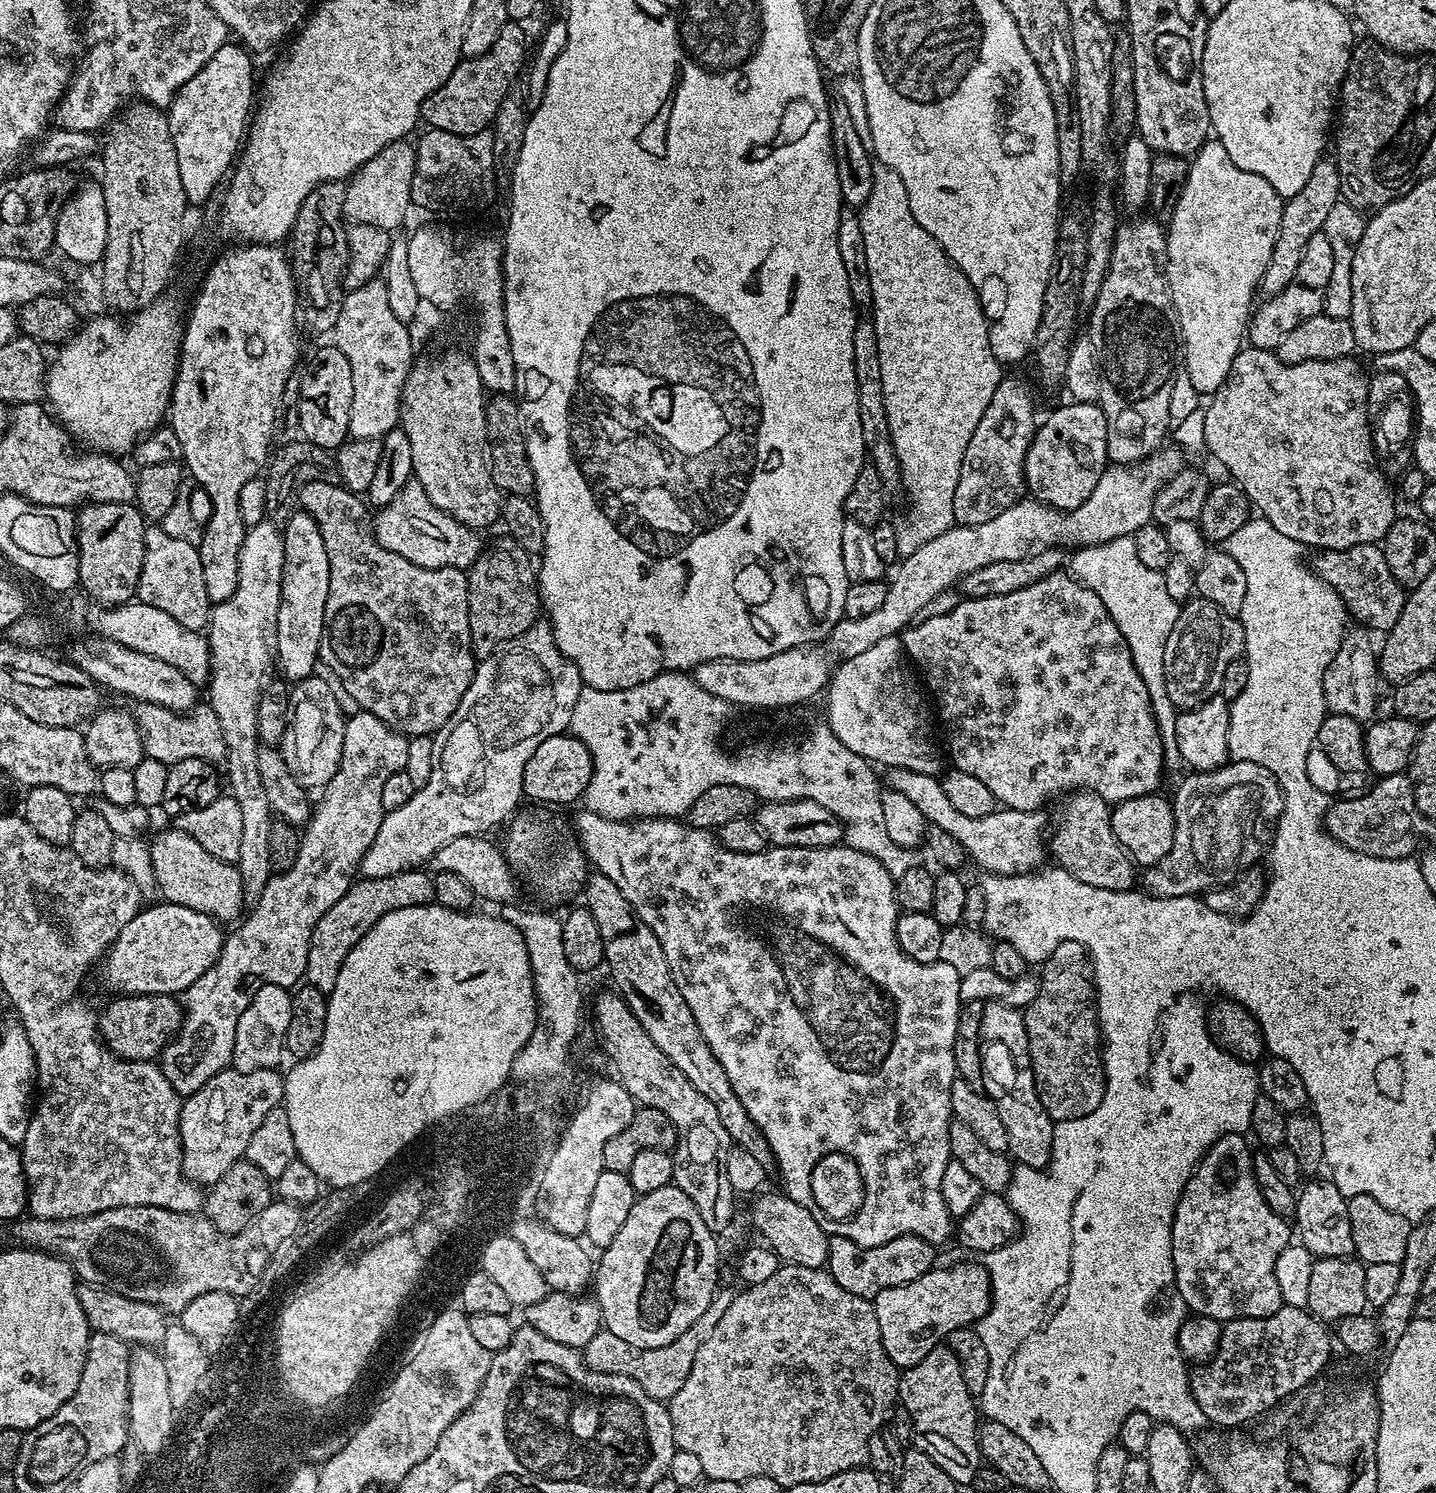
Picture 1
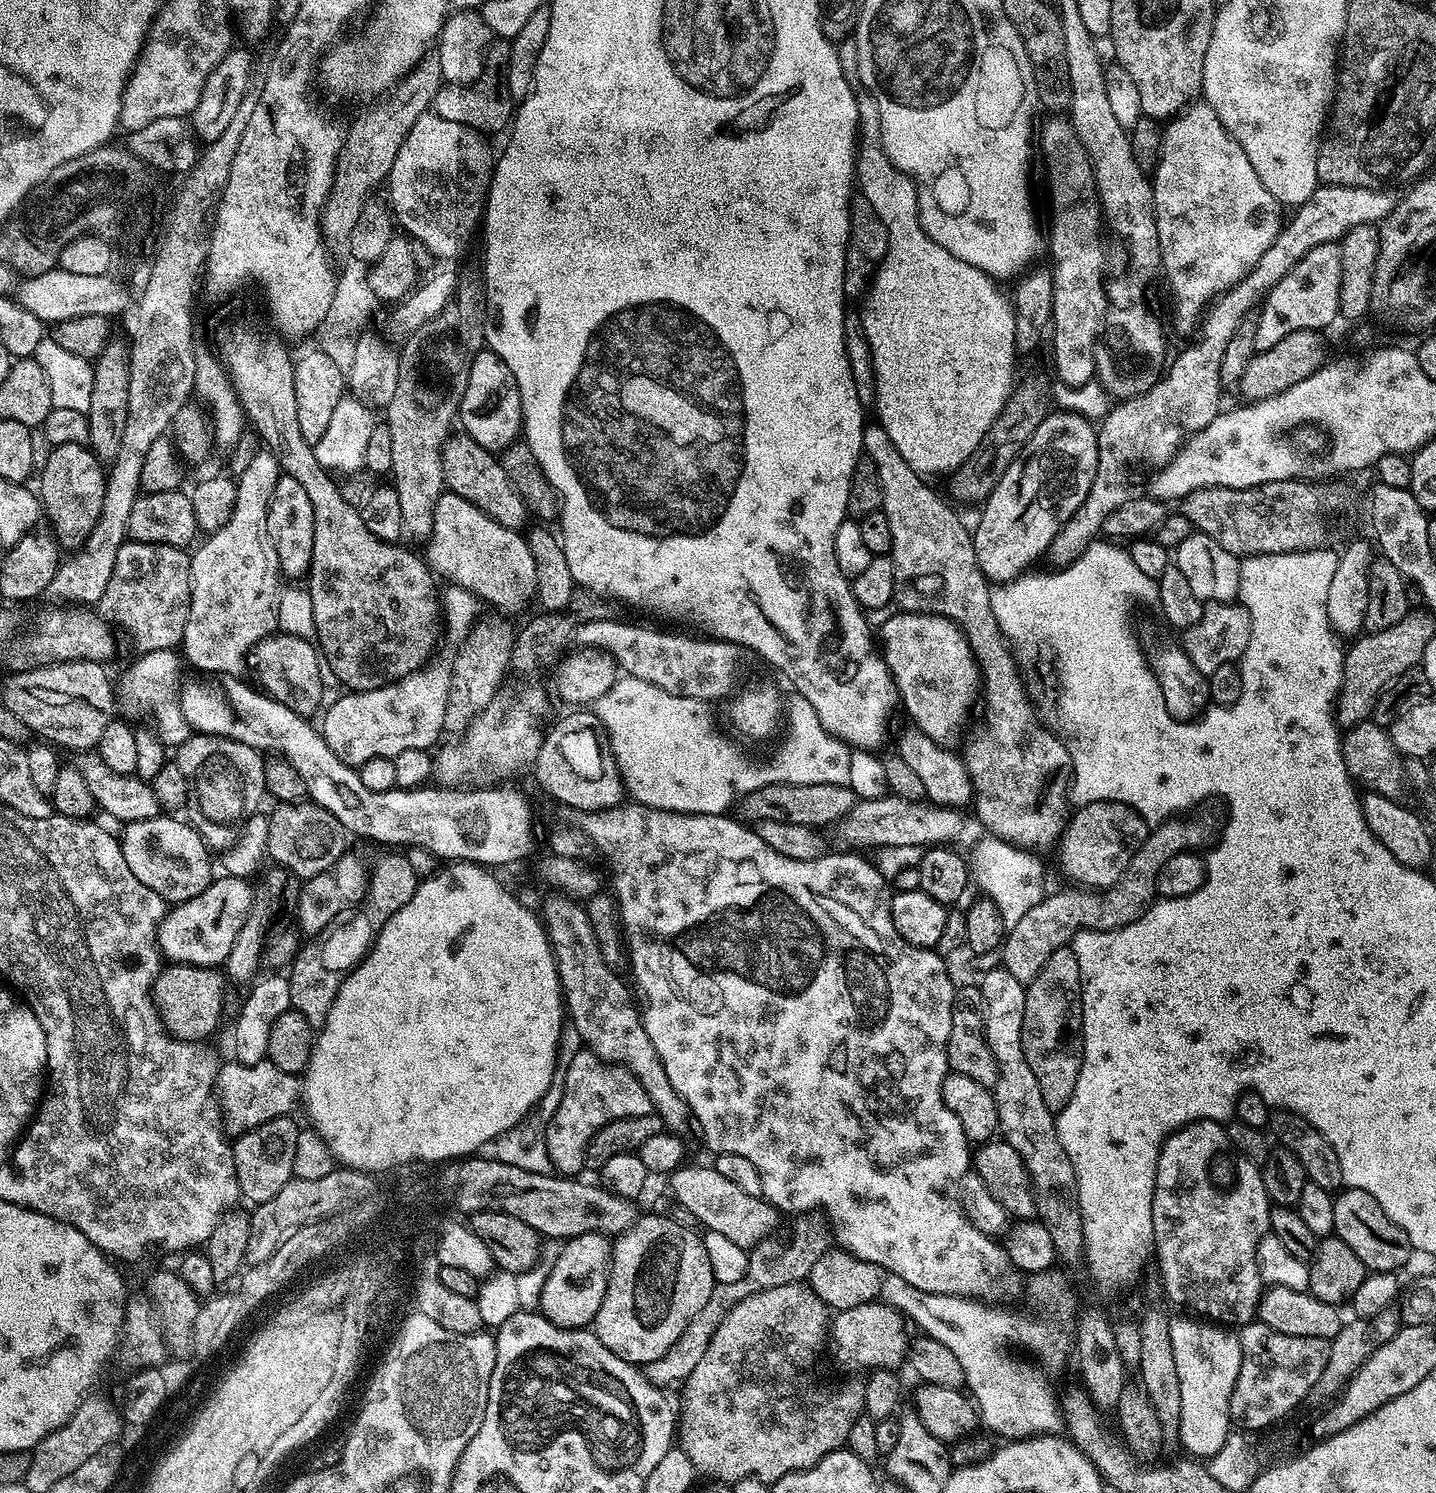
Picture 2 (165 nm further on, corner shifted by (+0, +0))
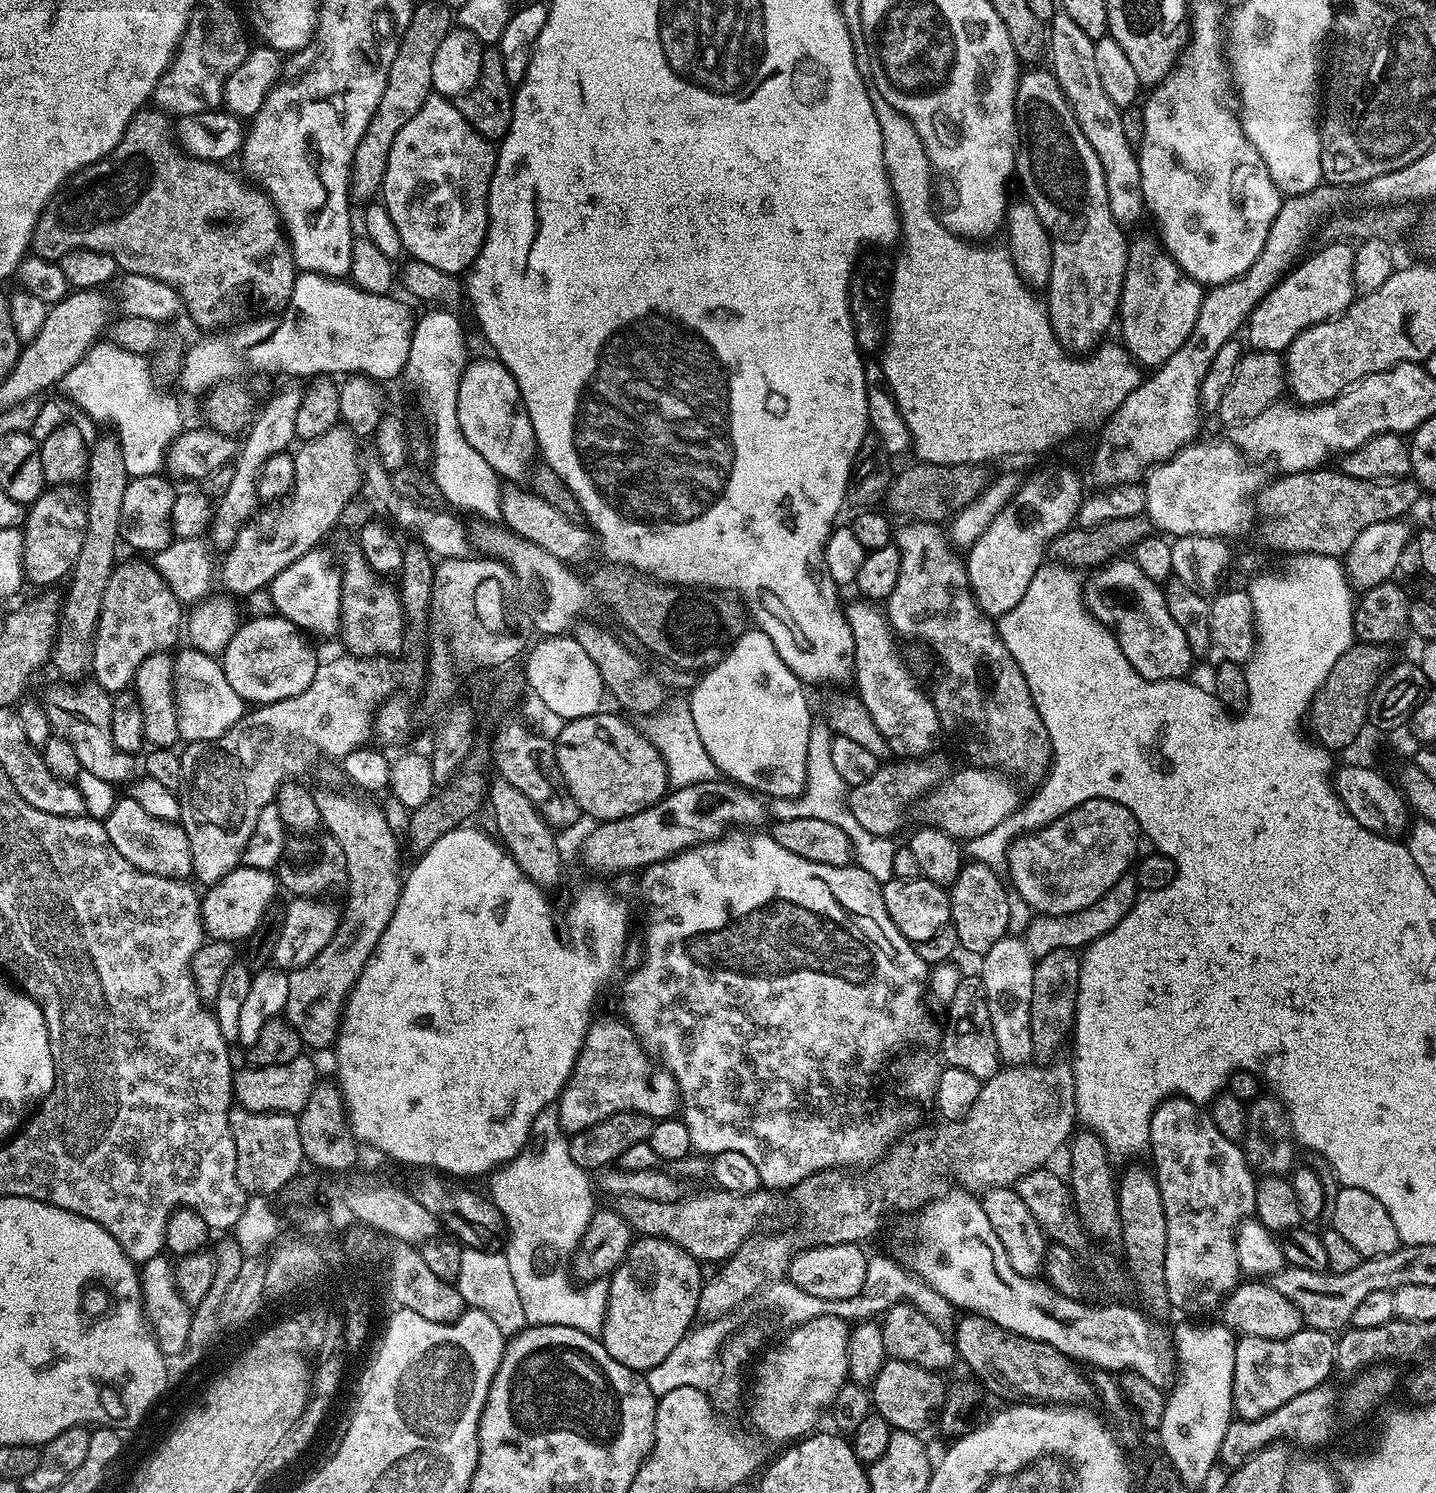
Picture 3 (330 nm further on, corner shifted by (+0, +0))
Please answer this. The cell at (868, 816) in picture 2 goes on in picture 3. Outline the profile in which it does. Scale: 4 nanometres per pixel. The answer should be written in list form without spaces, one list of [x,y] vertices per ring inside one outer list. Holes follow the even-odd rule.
[[[992,766],[967,767],[941,780],[939,787],[933,789],[926,800],[926,805],[932,811],[931,823],[961,842],[986,834],[1007,816],[1014,814],[1022,803],[1022,796],[1016,793],[1015,786],[1003,776],[1003,771]]]

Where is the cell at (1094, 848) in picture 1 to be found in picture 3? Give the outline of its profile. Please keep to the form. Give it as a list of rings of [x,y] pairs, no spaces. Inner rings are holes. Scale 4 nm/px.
[[[900,527],[895,529],[894,543],[900,549],[902,570],[898,570],[898,583],[888,595],[886,615],[897,637],[904,639],[905,636],[908,640],[921,640],[922,643],[929,644],[944,667],[940,681],[930,688],[932,705],[940,719],[941,729],[945,733],[956,731],[960,735],[964,752],[972,759],[969,761],[973,765],[996,765],[1005,769],[1013,768],[1016,772],[1039,773],[1042,766],[1047,765],[1050,760],[1046,728],[1042,726],[1042,718],[1030,698],[1021,671],[1002,642],[997,625],[977,608],[976,601],[965,587],[968,574],[962,567],[961,557],[959,560],[948,550],[949,543],[940,537],[939,527]]]

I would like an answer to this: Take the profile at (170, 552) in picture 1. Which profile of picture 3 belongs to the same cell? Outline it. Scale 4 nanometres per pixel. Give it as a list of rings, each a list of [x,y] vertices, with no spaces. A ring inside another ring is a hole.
[[[117,566],[112,569],[112,577],[110,582],[106,582],[106,594],[102,594],[102,610],[100,611],[100,617],[98,618],[98,626],[96,627],[96,637],[94,638],[94,658],[92,659],[91,675],[96,676],[95,683],[99,687],[103,688],[105,692],[109,694],[115,694],[117,692],[123,692],[132,683],[132,679],[136,677],[136,671],[138,666],[142,666],[142,662],[154,652],[171,649],[171,644],[176,639],[181,639],[182,636],[182,612],[180,616],[180,608],[182,608],[182,602],[177,599],[174,593],[168,588],[168,584],[163,579],[157,576],[150,568],[140,568],[135,572],[132,568],[123,568],[123,566]]]

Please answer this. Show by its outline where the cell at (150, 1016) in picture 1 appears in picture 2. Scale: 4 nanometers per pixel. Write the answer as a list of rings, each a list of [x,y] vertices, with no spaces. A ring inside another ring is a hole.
[[[174,963],[161,967],[152,983],[152,1002],[168,1034],[177,1040],[204,1042],[220,1024],[220,1015],[224,1012],[224,984],[226,976],[219,967],[199,968]]]

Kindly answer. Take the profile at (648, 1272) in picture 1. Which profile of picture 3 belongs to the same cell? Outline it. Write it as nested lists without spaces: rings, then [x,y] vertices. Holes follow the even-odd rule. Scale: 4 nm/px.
[[[640,1236],[633,1239],[623,1262],[616,1267],[615,1272],[611,1273],[607,1281],[609,1284],[606,1285],[608,1309],[604,1315],[602,1342],[610,1358],[622,1362],[622,1366],[630,1370],[647,1374],[651,1368],[658,1366],[670,1354],[670,1350],[673,1350],[674,1346],[682,1340],[697,1319],[697,1306],[702,1285],[699,1268],[701,1267],[698,1262],[689,1252],[683,1252],[678,1245],[666,1239],[659,1236]]]

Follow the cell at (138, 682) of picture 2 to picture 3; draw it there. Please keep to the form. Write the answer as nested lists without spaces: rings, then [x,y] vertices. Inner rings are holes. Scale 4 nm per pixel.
[[[184,646],[180,653],[175,653],[174,659],[180,740],[191,742],[222,738],[226,730],[230,730],[239,720],[244,719],[245,700],[227,682],[221,661],[215,655]]]

